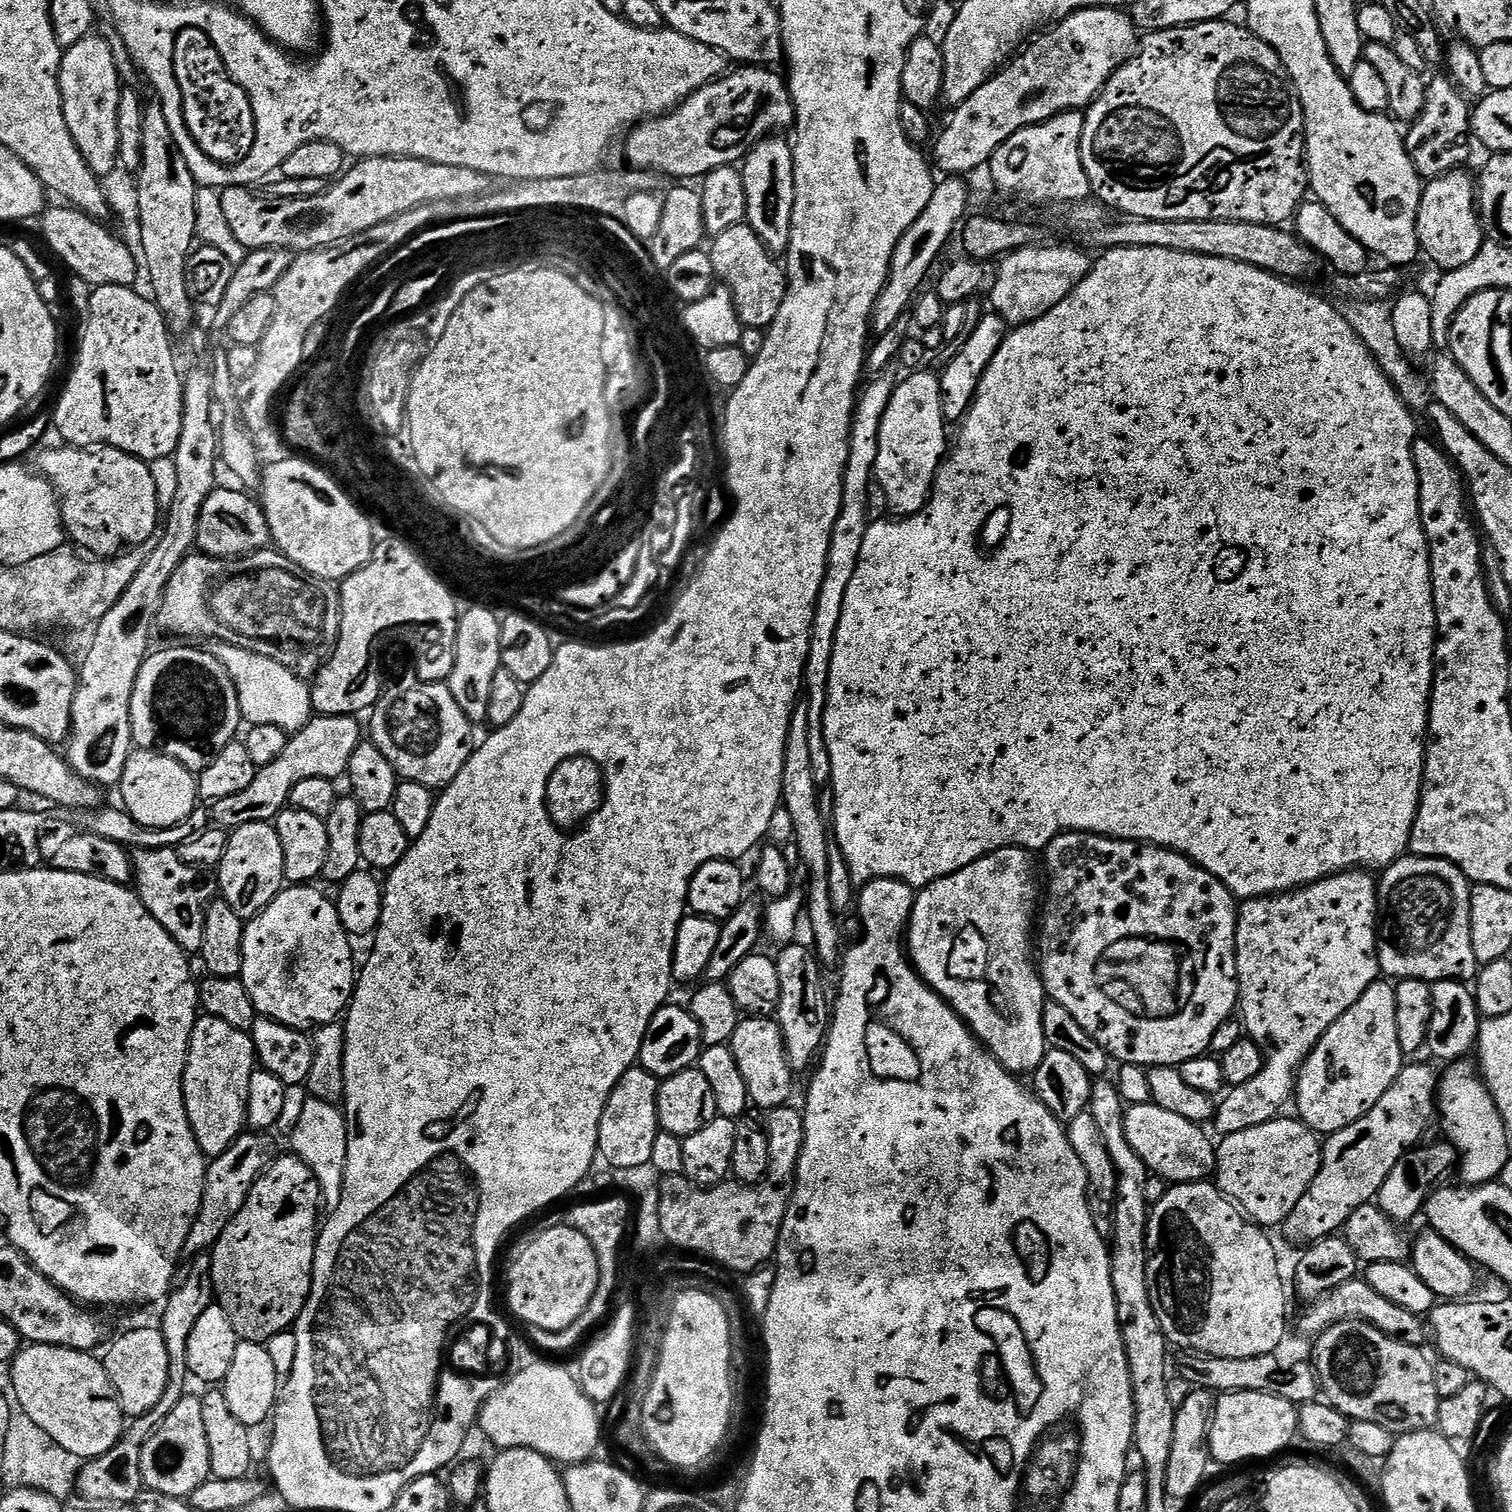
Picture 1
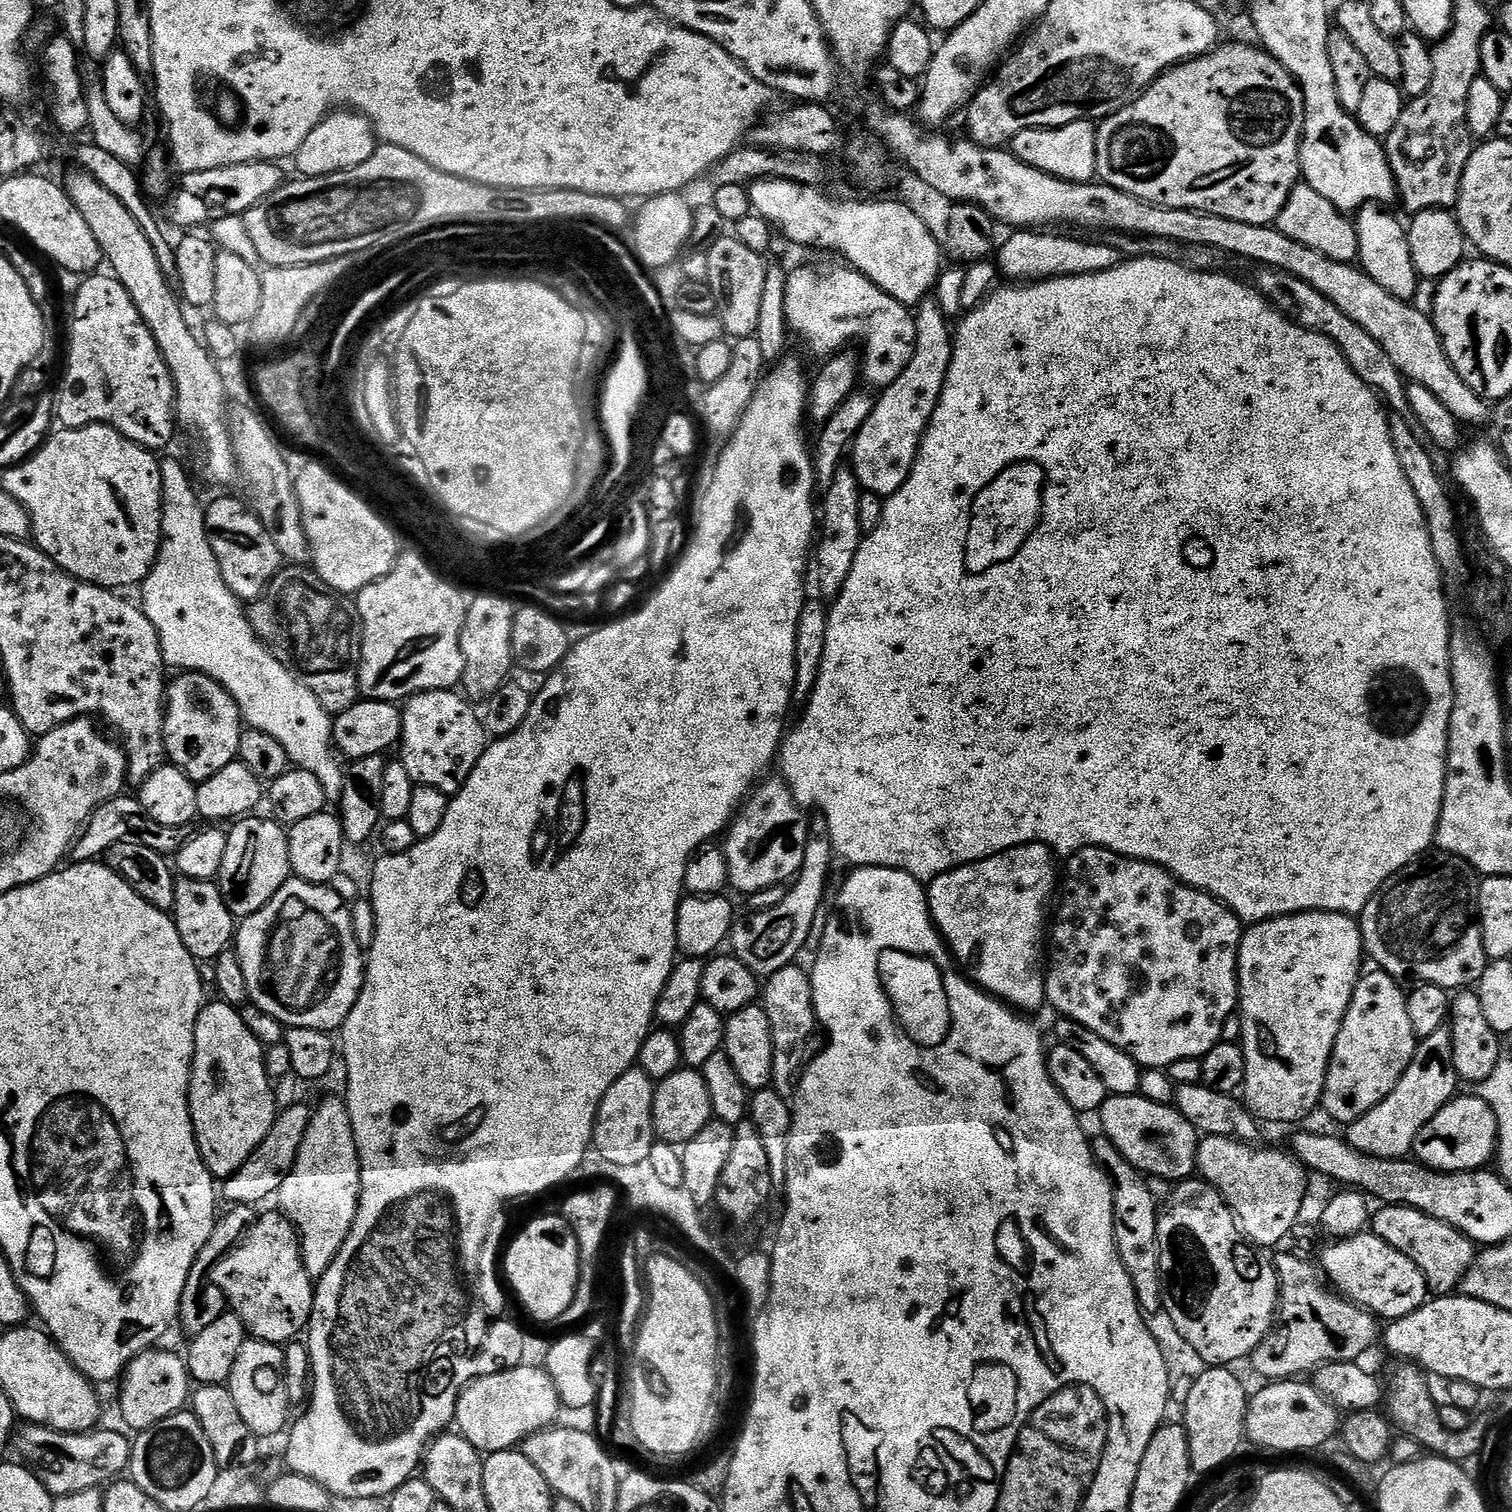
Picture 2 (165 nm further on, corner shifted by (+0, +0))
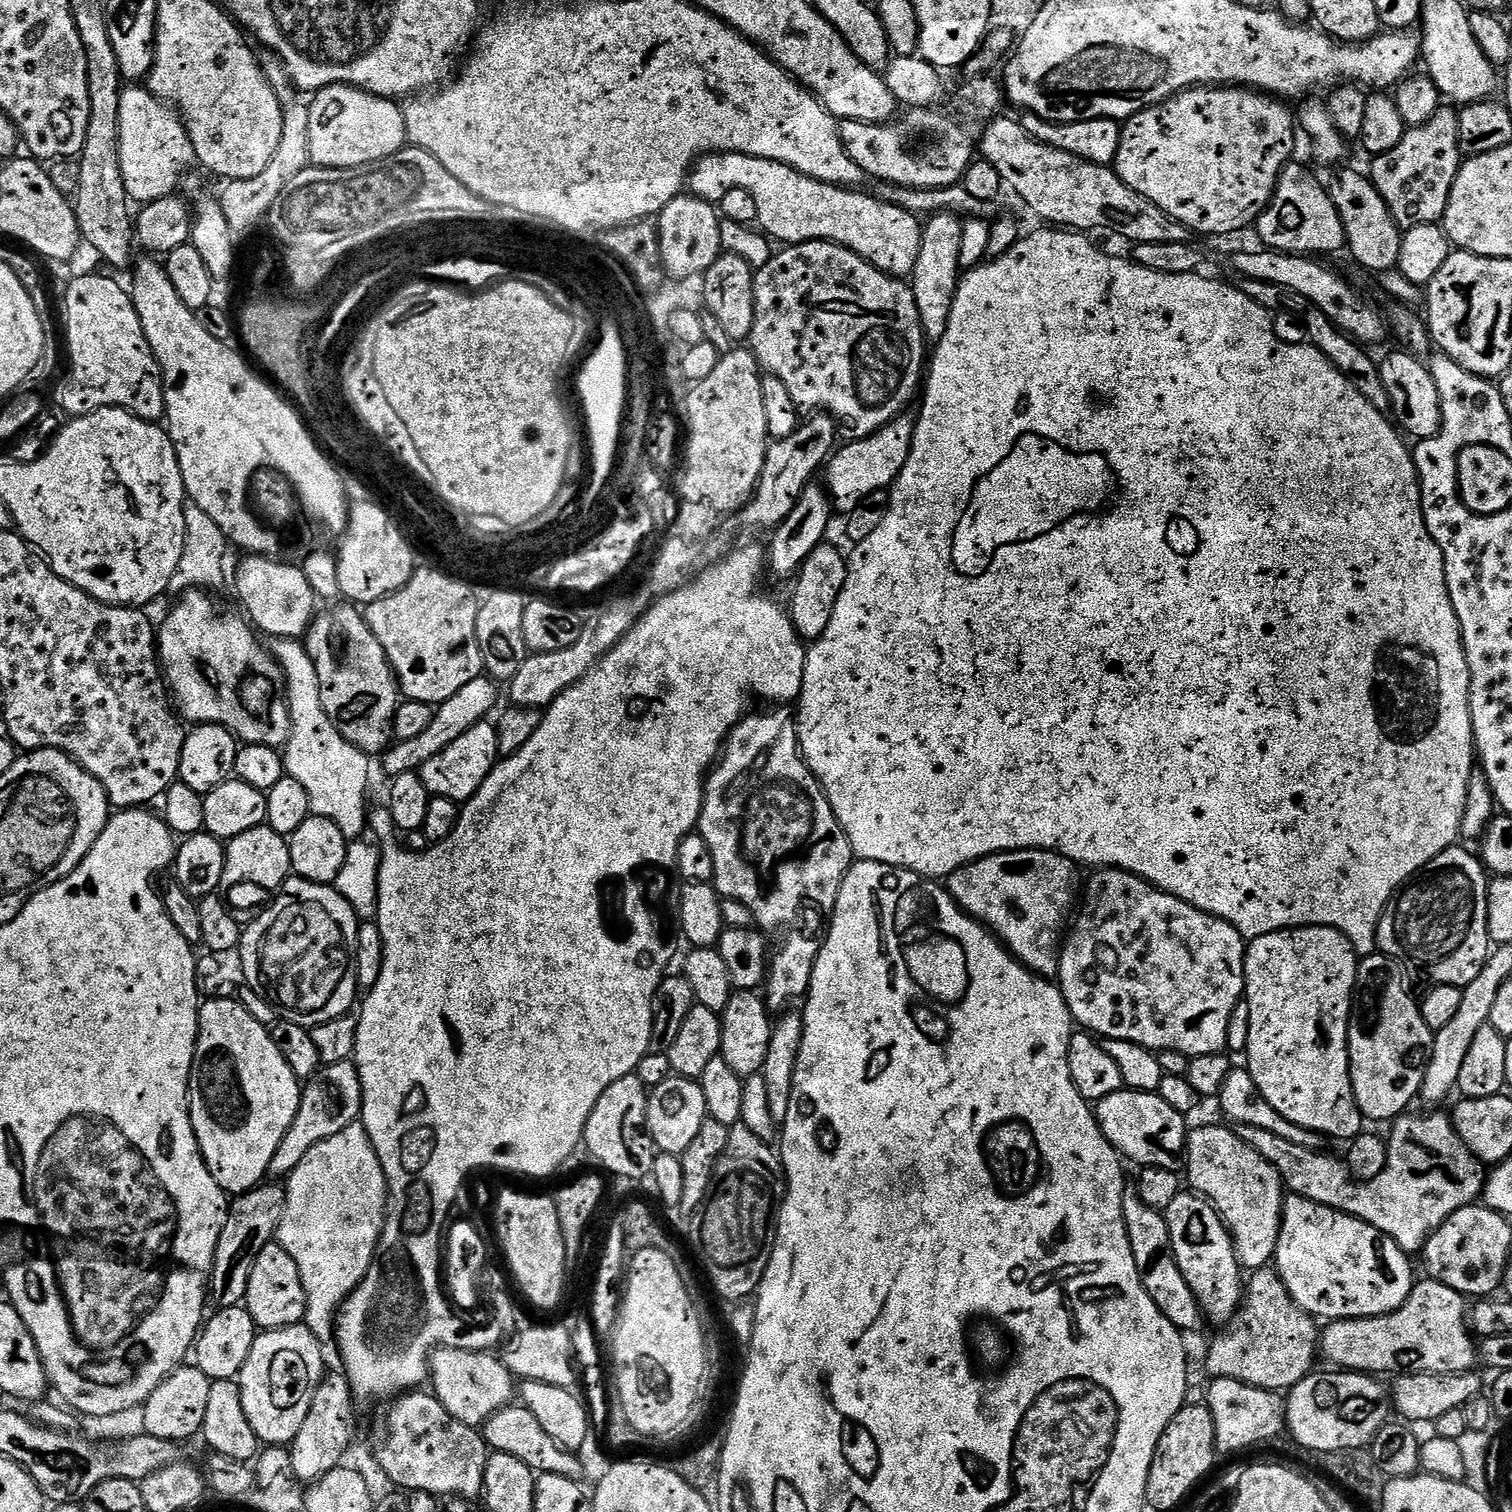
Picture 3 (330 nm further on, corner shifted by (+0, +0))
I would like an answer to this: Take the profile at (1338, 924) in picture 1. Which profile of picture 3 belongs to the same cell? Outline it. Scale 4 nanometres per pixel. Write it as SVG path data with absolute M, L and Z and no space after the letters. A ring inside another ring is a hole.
M1288 928L1284 932L1266 934L1262 938L1254 938L1247 945L1244 953L1244 994L1250 1010L1250 1038L1246 1049L1246 1067L1248 1073L1254 1078L1258 1086L1260 1096L1282 1114L1294 1126L1302 1126L1311 1132L1317 1132L1319 1136L1343 1142L1351 1142L1365 1131L1366 1121L1360 1112L1358 1102L1354 1098L1354 1086L1350 1078L1350 1058L1348 1057L1348 1018L1352 1015L1352 993L1356 991L1356 966L1358 957L1352 943L1348 941L1340 932L1335 932L1332 928Z

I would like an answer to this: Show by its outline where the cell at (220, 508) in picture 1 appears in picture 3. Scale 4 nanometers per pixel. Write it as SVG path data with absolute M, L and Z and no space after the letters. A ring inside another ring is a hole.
M248 554L243 558L245 560L236 568L236 592L248 611L247 619L261 633L264 631L268 638L303 637L317 611L318 597L306 580L302 568L288 562L271 560L268 556Z

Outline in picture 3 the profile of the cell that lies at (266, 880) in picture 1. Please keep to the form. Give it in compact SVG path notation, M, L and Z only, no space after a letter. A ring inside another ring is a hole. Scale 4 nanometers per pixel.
M267 826L246 830L246 834L238 834L238 838L227 841L220 883L222 899L233 913L255 913L267 908L270 903L270 896L264 892L279 893L292 875L290 850L285 837L279 836L274 829Z

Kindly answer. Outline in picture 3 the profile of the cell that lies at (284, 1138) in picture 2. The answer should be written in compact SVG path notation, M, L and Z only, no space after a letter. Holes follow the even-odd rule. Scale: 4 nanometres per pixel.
M343 1060L337 1064L321 1067L320 1071L303 1085L300 1093L298 1114L286 1130L286 1138L282 1138L282 1146L278 1146L278 1154L268 1167L268 1176L272 1178L286 1178L306 1158L306 1154L318 1142L331 1138L346 1130L346 1126L357 1123L360 1119L362 1106L362 1082L358 1078L358 1070L352 1060Z

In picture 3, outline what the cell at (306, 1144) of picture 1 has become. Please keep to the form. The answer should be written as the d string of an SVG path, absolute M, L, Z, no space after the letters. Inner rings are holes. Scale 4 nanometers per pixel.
M359 1122L318 1142L286 1177L286 1206L274 1240L298 1266L306 1290L303 1323L322 1342L333 1339L340 1307L348 1303L348 1295L366 1278L376 1257L389 1195L382 1162Z

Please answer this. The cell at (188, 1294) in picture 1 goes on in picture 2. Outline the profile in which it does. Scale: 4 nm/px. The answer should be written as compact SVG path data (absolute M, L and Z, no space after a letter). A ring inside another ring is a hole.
M238 1204L227 1210L229 1212L225 1216L223 1213L217 1219L210 1238L206 1238L206 1246L202 1246L202 1250L190 1270L190 1278L186 1278L186 1290L182 1294L178 1324L179 1327L184 1327L188 1334L195 1334L201 1328L218 1322L218 1318L222 1318L229 1311L228 1300L222 1294L220 1287L216 1285L214 1269L240 1243L242 1237L258 1219L257 1209L247 1204Z

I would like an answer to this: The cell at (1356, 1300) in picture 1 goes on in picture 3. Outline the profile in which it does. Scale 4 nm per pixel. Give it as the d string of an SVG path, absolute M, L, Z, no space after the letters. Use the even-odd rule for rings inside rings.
M1275 1267L1257 1268L1247 1277L1246 1287L1236 1315L1228 1321L1224 1332L1208 1348L1208 1357L1204 1364L1208 1367L1209 1377L1218 1379L1234 1379L1255 1388L1264 1388L1267 1392L1277 1394L1291 1390L1298 1382L1305 1380L1313 1371L1316 1356L1318 1360L1318 1328L1317 1321L1304 1312L1292 1301L1284 1288L1282 1278Z

